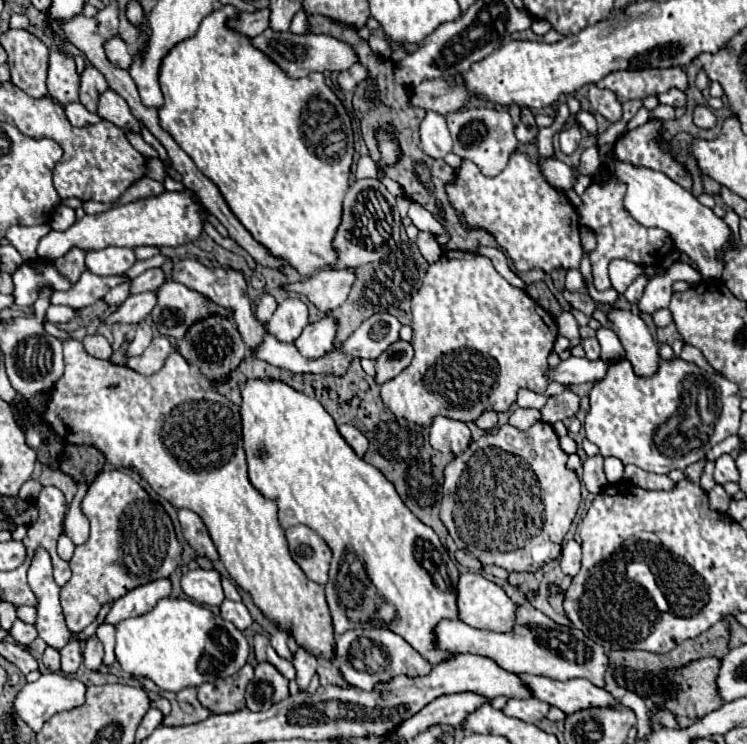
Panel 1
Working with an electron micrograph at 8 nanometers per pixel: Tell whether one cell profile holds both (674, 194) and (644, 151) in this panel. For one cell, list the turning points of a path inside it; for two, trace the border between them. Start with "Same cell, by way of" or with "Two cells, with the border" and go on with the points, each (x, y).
Two cells, with the border (614, 145), (614, 154), (617, 156), (617, 159), (629, 162), (637, 167), (643, 166), (655, 171), (662, 171), (673, 181), (690, 190)

